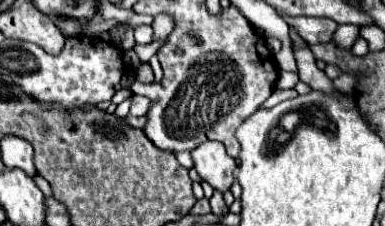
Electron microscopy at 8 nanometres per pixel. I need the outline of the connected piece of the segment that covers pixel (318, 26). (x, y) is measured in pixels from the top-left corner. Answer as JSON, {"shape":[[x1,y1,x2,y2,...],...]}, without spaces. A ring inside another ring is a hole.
{"shape":[[295,17,295,19,287,19,289,25,293,25,299,35,309,43,325,43,333,37,333,33,337,31,337,23,331,19,309,19,309,17]]}

